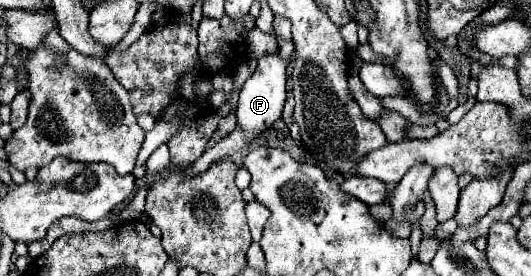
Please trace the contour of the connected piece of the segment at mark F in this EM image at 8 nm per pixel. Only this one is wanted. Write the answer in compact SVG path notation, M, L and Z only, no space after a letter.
M263 54L257 60L257 70L253 76L243 84L239 94L239 106L237 106L237 124L247 134L261 134L265 128L271 128L275 120L281 118L283 106L285 106L285 66L287 62L275 54Z

